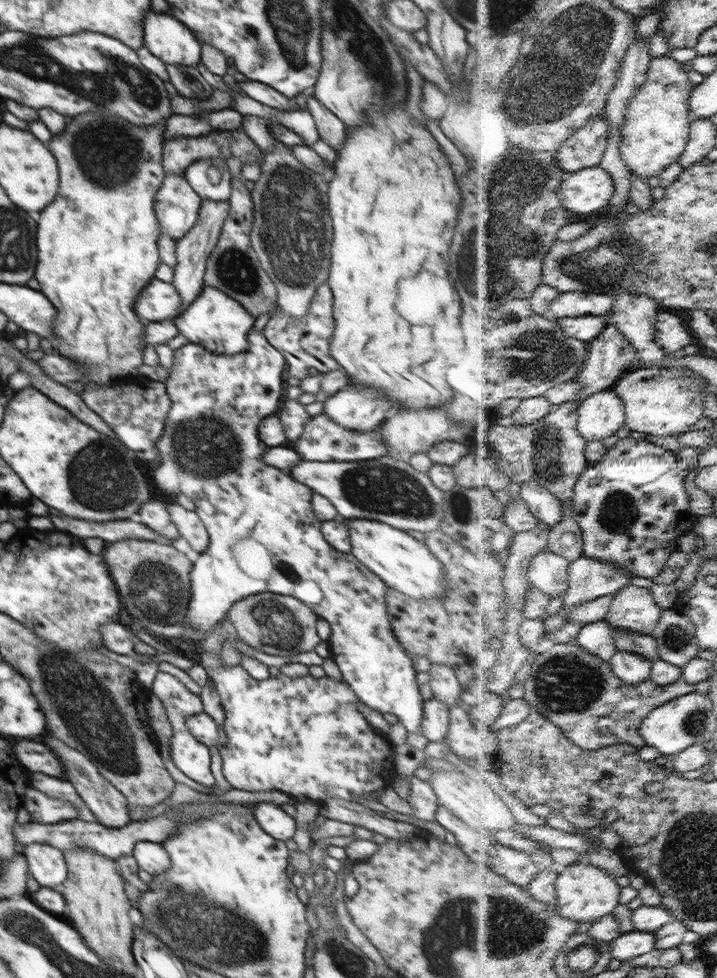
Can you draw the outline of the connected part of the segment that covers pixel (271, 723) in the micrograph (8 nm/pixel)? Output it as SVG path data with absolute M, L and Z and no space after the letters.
M204 650L202 665L220 693L225 712L224 732L228 741L220 746L222 770L231 788L248 792L283 792L300 803L320 803L326 798L361 802L363 794L385 788L393 781L396 766L395 745L384 739L362 714L362 702L346 681L330 677L314 678L310 674L290 678L280 673L266 680L252 678L238 664L222 662L220 654Z

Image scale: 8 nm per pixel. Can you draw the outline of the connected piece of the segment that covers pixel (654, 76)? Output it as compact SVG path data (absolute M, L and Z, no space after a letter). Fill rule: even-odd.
M670 55L653 59L650 71L648 72L647 84L644 84L628 105L628 119L624 125L624 136L621 143L621 152L624 159L629 164L633 173L642 177L660 175L664 170L668 170L674 162L681 160L687 152L687 147L691 142L692 123L694 114L690 106L690 98L694 95L697 85L692 82L687 66L678 62Z

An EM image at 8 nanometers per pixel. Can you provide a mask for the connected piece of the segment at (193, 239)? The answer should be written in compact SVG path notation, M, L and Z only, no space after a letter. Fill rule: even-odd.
M203 199L199 211L199 220L194 223L194 226L186 233L186 236L178 240L176 253L176 266L174 267L173 286L178 290L180 296L180 312L184 312L189 304L194 302L194 299L201 294L203 289L203 279L205 274L206 259L210 254L214 254L215 247L221 236L221 230L224 228L225 221L230 212L229 201L214 201Z

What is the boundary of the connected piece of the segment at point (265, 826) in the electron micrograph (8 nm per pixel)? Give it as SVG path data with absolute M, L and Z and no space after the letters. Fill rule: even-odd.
M259 802L254 805L254 817L264 832L278 840L291 839L296 834L296 821L278 805Z

